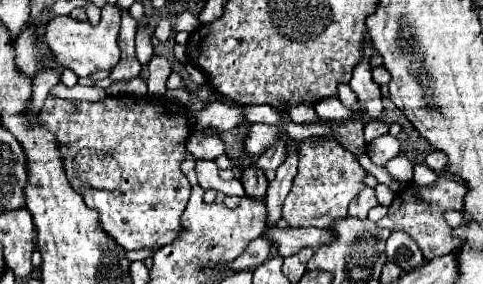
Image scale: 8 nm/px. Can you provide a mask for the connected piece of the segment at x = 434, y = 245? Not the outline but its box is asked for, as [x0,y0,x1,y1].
[379,175,467,261]

